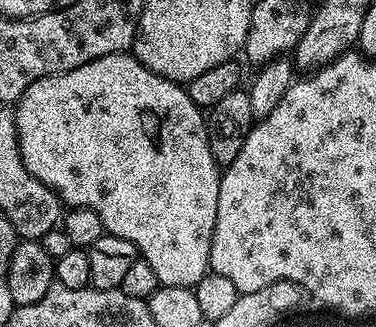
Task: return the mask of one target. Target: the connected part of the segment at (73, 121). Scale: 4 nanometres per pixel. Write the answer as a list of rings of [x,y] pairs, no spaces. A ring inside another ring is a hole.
[[[131,52],[102,55],[102,59],[94,59],[69,73],[51,73],[48,77],[38,79],[26,87],[26,91],[16,103],[16,134],[20,144],[22,163],[34,179],[46,183],[58,194],[65,206],[77,209],[86,207],[102,219],[105,233],[113,233],[116,237],[126,239],[136,245],[137,254],[150,267],[154,267],[154,275],[158,275],[161,285],[174,287],[195,287],[204,274],[209,272],[210,243],[214,235],[214,223],[218,219],[218,187],[220,186],[221,166],[216,164],[214,155],[210,155],[210,139],[208,123],[200,106],[190,99],[187,88],[183,84],[166,79],[154,71],[150,71]]]

